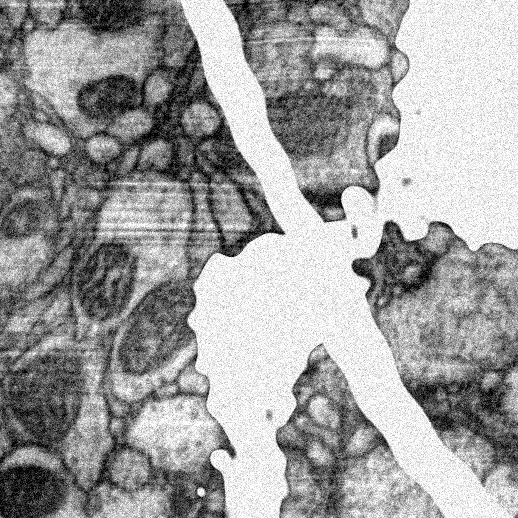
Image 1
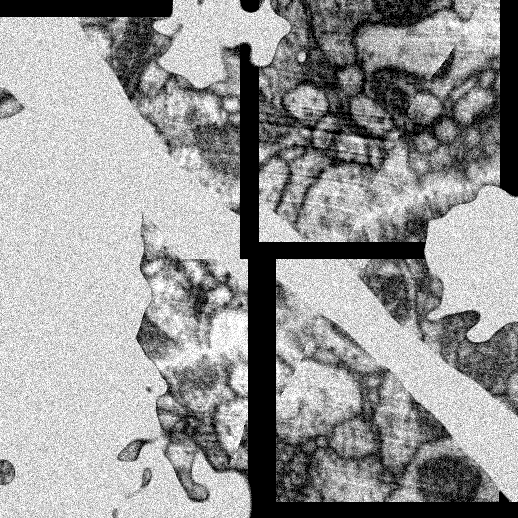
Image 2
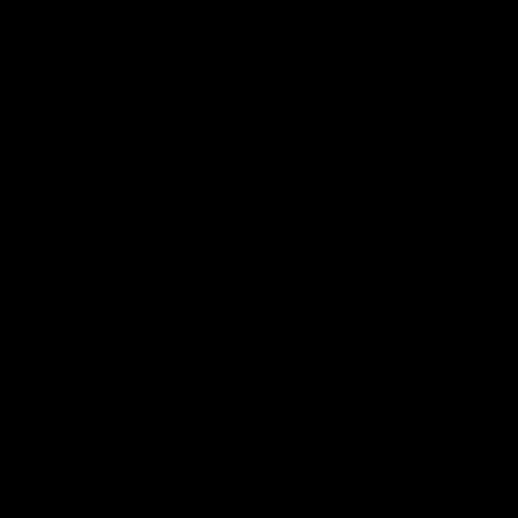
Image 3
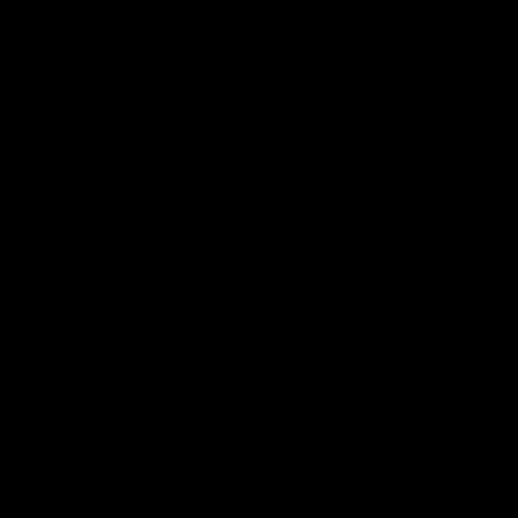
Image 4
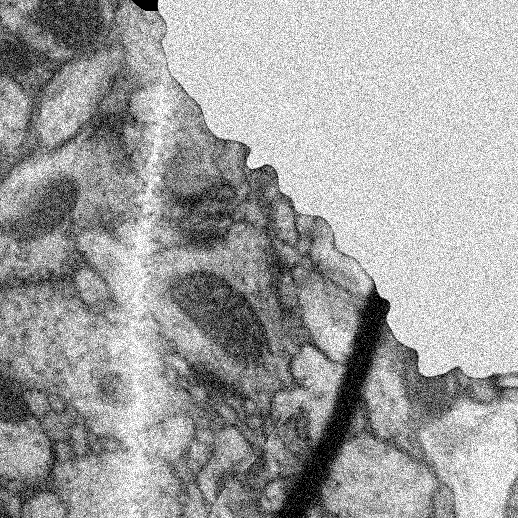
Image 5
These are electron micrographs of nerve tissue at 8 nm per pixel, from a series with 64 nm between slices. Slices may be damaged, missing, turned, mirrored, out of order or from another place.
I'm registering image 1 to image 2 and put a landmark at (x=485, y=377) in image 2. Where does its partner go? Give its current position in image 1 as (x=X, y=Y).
(x=35, y=425)

